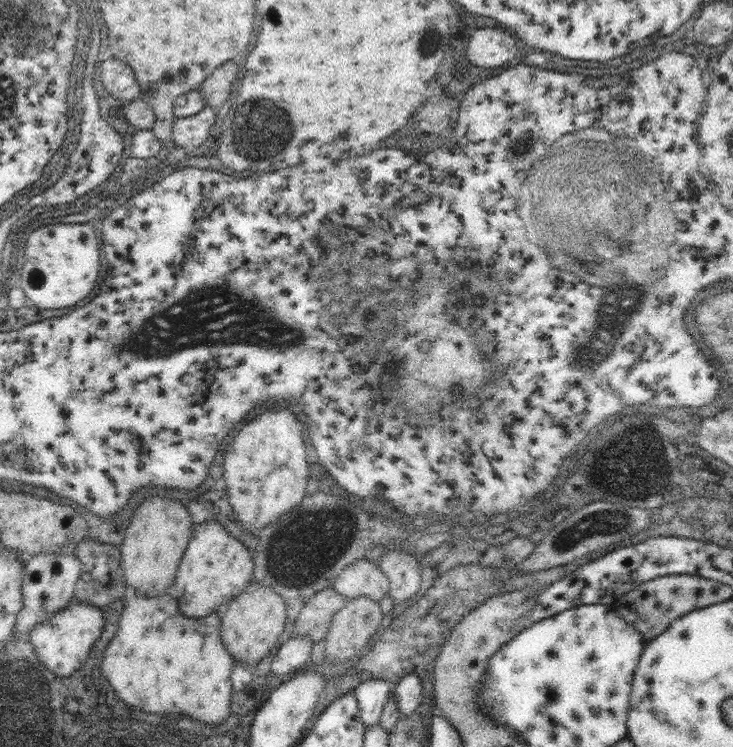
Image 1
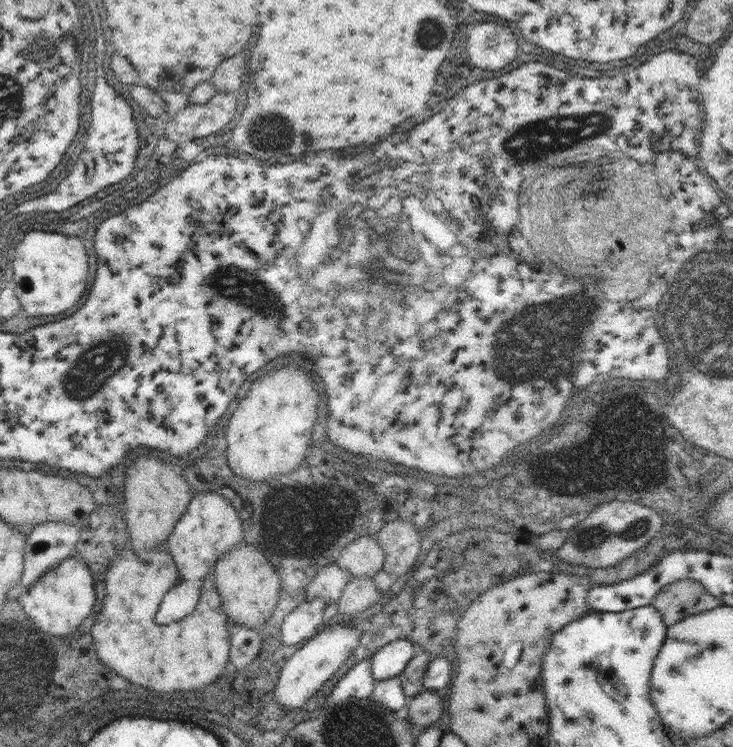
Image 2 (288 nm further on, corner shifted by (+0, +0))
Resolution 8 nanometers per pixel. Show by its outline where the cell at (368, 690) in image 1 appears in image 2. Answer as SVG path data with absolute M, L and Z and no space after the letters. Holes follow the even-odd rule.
M395 640L383 648L379 648L369 658L369 670L375 678L375 684L385 682L389 678L397 678L407 662L413 658L415 646L409 640Z

